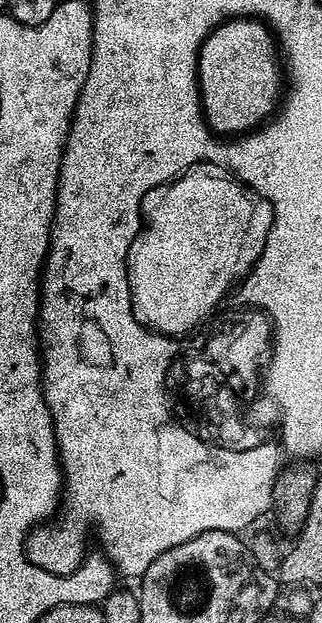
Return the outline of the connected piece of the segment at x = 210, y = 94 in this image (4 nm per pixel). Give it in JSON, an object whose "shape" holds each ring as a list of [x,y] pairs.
{"shape":[[[252,17],[227,19],[210,31],[197,54],[197,86],[201,88],[201,109],[210,131],[221,137],[244,135],[266,122],[283,99],[283,63],[272,31]]]}

